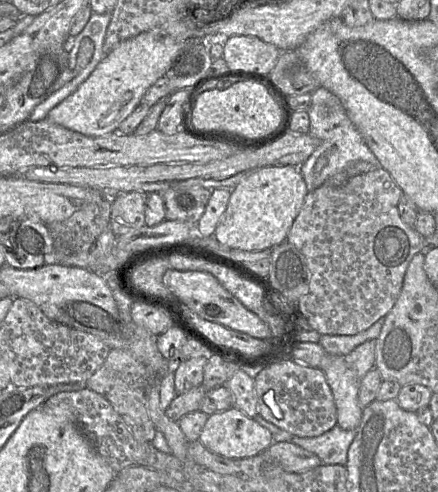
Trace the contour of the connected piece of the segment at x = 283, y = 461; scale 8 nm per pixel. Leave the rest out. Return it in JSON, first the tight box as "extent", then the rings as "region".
{"extent":[268,441,322,473],"region":[[[289,441],[273,442],[268,451],[284,472],[302,473],[322,464],[317,455]]]}

